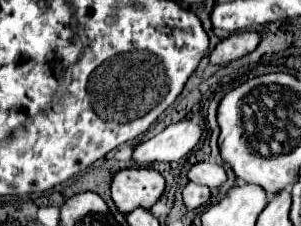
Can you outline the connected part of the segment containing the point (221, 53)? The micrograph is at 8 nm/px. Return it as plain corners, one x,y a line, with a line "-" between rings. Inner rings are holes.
247,30
235,32
215,46
215,52
209,54
209,60
213,64
225,64
225,62
237,60
237,58
253,52
259,42
261,42
261,36
257,32
247,32

